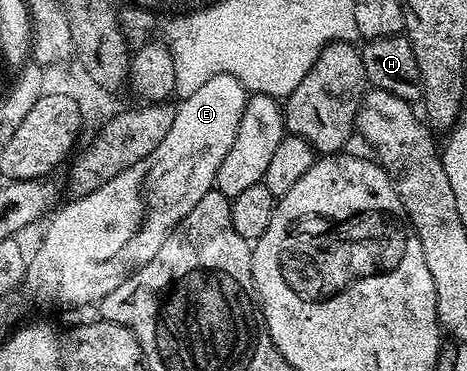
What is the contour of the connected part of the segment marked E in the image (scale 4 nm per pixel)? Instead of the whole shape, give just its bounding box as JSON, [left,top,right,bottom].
[24,74,248,306]

